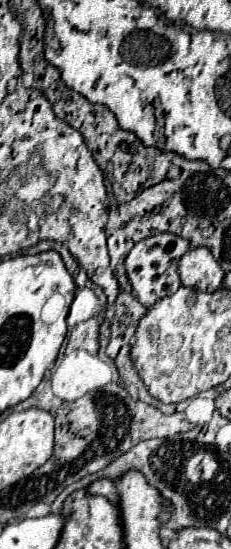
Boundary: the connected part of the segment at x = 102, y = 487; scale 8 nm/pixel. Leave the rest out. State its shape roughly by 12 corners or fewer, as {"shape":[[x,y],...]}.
{"shape":[[107,478],[95,480],[89,488],[91,494],[107,496],[119,506],[119,496],[113,482]]}

